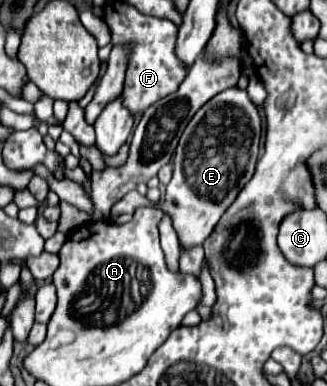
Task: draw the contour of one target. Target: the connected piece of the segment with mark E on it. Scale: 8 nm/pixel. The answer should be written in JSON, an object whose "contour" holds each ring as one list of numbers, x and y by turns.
{"contour":[[238,86,216,94,188,122,172,160,174,176,166,186,166,198,160,206,172,218,180,246,192,248,212,234,230,202,254,176,260,136,262,118,258,106]]}

